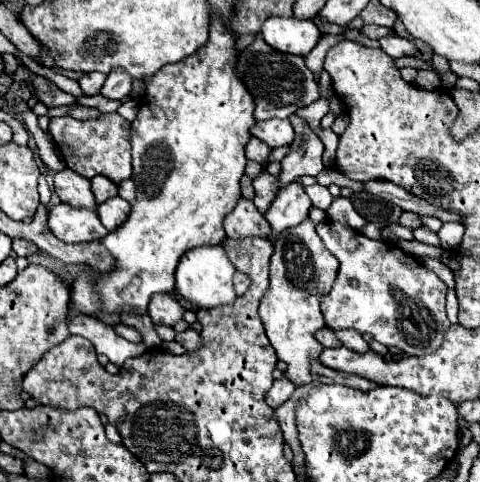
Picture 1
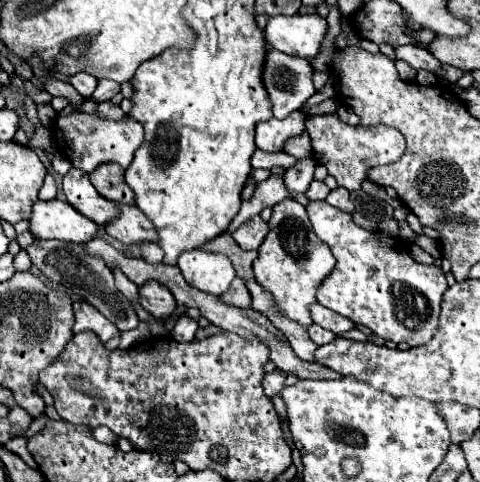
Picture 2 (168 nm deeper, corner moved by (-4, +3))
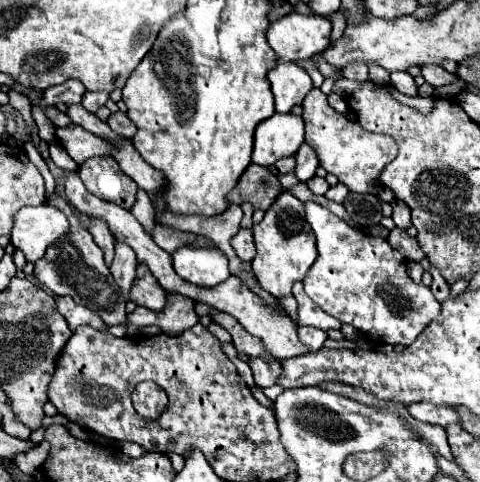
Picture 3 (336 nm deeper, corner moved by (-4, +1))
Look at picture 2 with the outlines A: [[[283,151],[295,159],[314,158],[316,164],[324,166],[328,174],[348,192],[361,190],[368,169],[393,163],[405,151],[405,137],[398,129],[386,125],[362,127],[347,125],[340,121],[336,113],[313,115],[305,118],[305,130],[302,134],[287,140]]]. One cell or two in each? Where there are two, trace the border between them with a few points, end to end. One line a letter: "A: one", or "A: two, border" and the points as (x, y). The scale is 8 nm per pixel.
A: two, border (305, 130), (310, 137), (311, 157)

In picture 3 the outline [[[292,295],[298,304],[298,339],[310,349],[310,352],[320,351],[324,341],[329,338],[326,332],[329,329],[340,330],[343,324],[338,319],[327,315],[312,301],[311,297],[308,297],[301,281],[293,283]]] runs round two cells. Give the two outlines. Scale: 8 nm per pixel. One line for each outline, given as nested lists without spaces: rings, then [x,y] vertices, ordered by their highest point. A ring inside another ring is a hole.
[[[301,281],[293,283],[292,295],[298,304],[297,326],[316,327],[316,329],[323,329],[323,331],[341,329],[340,327],[343,325],[342,322],[327,315],[322,308],[318,307],[318,305],[312,301],[312,298],[308,297],[307,293],[305,293]]]
[[[297,326],[298,339],[310,349],[310,352],[317,352],[323,348],[324,341],[329,338],[326,332],[323,329],[316,329],[316,327]]]

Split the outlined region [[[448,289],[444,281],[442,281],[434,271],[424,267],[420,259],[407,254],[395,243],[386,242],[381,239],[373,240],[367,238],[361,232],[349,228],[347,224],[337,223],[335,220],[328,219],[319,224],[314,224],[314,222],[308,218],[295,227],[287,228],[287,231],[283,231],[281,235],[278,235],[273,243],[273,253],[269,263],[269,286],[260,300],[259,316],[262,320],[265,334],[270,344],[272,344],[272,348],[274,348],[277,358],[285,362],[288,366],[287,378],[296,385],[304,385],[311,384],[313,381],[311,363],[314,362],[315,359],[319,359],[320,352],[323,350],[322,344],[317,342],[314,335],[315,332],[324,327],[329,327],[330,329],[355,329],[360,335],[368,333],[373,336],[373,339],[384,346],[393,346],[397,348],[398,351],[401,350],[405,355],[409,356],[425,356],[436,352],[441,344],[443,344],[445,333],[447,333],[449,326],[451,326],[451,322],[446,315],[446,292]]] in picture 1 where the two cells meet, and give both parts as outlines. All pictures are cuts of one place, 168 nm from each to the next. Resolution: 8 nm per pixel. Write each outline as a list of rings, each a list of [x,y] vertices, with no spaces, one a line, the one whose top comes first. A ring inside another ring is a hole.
[[[310,218],[295,227],[287,228],[273,243],[269,286],[260,300],[259,316],[277,358],[288,366],[287,378],[296,385],[311,384],[313,381],[311,363],[319,359],[323,350],[314,335],[321,328],[327,327],[320,311],[320,302],[330,292],[338,268],[339,260],[325,248]]]
[[[328,219],[315,224],[315,229],[325,248],[339,260],[336,280],[320,302],[327,327],[368,333],[409,356],[425,356],[440,348],[451,326],[446,315],[449,288],[434,271],[395,243],[367,238],[347,224]]]

